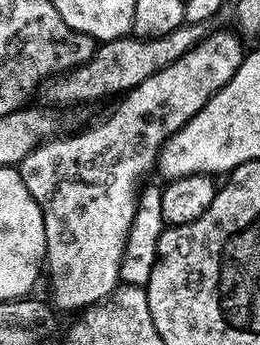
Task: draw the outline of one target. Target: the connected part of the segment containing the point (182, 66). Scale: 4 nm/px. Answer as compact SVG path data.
M211 30L206 38L201 39L188 53L184 53L184 57L172 61L172 65L168 65L164 69L160 69L160 73L148 77L148 81L140 81L140 85L136 85L131 91L125 92L125 94L117 100L119 103L116 104L103 119L96 120L91 127L86 127L83 131L76 132L75 135L59 134L57 137L51 137L47 139L46 142L39 143L37 147L33 147L33 149L23 157L20 164L22 180L24 181L24 185L28 187L28 193L32 193L32 197L36 199L36 205L40 205L40 213L44 215L44 237L46 238L46 262L44 267L48 275L50 271L50 295L48 294L48 299L59 312L81 312L87 307L93 307L95 303L101 303L103 299L110 298L110 296L118 290L120 286L121 259L124 257L125 245L128 241L130 226L133 224L134 214L137 213L140 198L138 186L141 185L142 178L144 178L149 171L153 172L155 170L158 162L158 153L162 150L163 143L171 139L193 115L200 113L200 109L204 109L204 105L207 101L234 76L236 69L243 61L243 40L239 38L233 30L230 31Z

